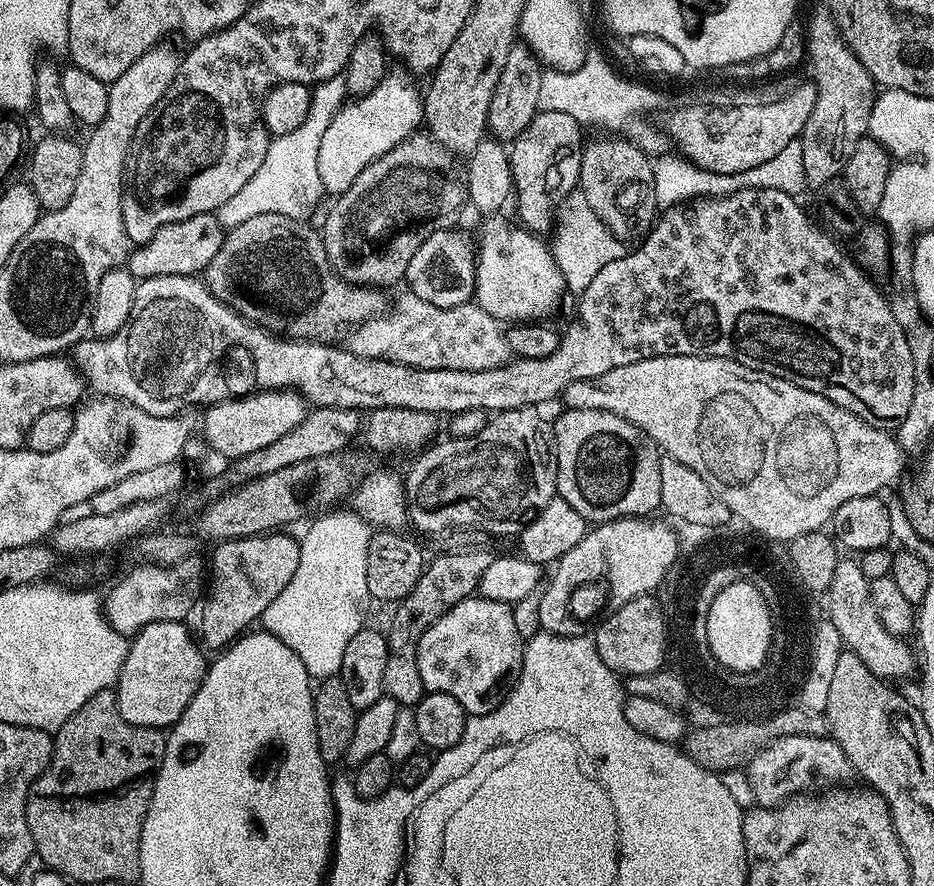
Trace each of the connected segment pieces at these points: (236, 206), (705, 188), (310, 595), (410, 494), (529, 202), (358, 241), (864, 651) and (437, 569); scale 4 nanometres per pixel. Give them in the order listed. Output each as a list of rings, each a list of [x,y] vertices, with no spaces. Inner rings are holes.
[[[338,75],[312,88],[312,105],[298,130],[275,137],[266,150],[262,166],[254,178],[234,194],[218,210],[218,219],[225,229],[255,218],[258,214],[286,214],[286,218],[307,221],[321,203],[322,189],[318,178],[318,146],[322,146],[322,134],[330,126],[330,118],[346,103],[344,77]]]
[[[799,138],[782,146],[774,154],[774,158],[766,158],[758,166],[750,166],[750,170],[742,170],[738,174],[718,174],[710,170],[702,170],[694,162],[685,160],[679,154],[667,154],[655,157],[652,165],[654,182],[652,191],[656,193],[656,203],[661,209],[667,210],[683,206],[697,198],[711,198],[713,196],[729,196],[743,188],[765,188],[766,190],[782,190],[782,194],[799,197],[800,191],[808,188],[806,170],[802,163],[802,142]]]
[[[329,511],[307,525],[308,533],[299,541],[301,557],[298,568],[290,582],[286,583],[286,588],[274,598],[274,602],[270,603],[262,617],[263,631],[286,642],[286,646],[290,646],[290,650],[294,650],[294,654],[302,658],[302,666],[306,666],[310,674],[339,673],[342,653],[350,643],[350,638],[354,638],[354,634],[358,634],[366,624],[364,603],[369,603],[370,600],[366,586],[366,558],[373,529],[356,512],[340,511]]]
[[[534,406],[506,410],[505,412],[495,413],[495,415],[489,419],[488,425],[478,434],[474,434],[474,438],[458,438],[457,440],[444,438],[441,444],[436,442],[423,449],[423,451],[413,459],[417,460],[413,462],[412,469],[409,470],[408,476],[405,475],[403,477],[408,518],[411,527],[416,527],[420,532],[429,532],[432,536],[438,535],[443,528],[481,528],[482,531],[493,532],[496,536],[515,537],[520,533],[557,495],[556,453],[554,448],[546,448],[546,430],[542,428],[544,419],[545,417],[542,414],[534,414]]]
[[[537,111],[526,130],[511,141],[514,205],[520,215],[519,223],[529,232],[547,233],[557,219],[564,197],[577,191],[586,143],[586,136],[580,132],[583,132],[581,124],[569,114]]]
[[[417,130],[402,142],[398,142],[398,146],[394,146],[394,150],[390,150],[386,154],[382,154],[382,158],[370,162],[366,166],[366,170],[362,170],[362,174],[358,174],[358,178],[354,178],[350,190],[339,193],[333,199],[336,201],[327,209],[325,224],[322,227],[322,235],[324,237],[326,258],[330,262],[330,266],[335,270],[336,275],[341,280],[348,280],[352,284],[362,284],[366,288],[378,288],[381,290],[388,290],[391,284],[401,283],[406,274],[406,266],[410,266],[410,258],[414,258],[414,253],[417,252],[418,246],[422,246],[422,242],[426,242],[426,238],[430,238],[430,234],[434,234],[443,228],[452,228],[455,225],[455,220],[460,216],[460,211],[463,210],[464,206],[466,208],[468,186],[465,183],[465,177],[462,175],[461,165],[459,168],[456,165],[456,161],[458,161],[457,157],[442,142],[429,135],[427,131]]]
[[[837,559],[836,569],[826,585],[826,599],[828,598],[827,619],[838,630],[841,645],[847,651],[853,652],[862,662],[866,662],[866,670],[885,682],[904,680],[908,675],[915,673],[918,668],[918,656],[907,643],[907,639],[890,634],[882,620],[874,610],[872,601],[872,586],[862,574],[859,563],[855,559]]]
[[[464,548],[461,552],[444,552],[427,561],[424,572],[418,578],[414,590],[405,600],[399,601],[396,617],[392,620],[392,629],[387,629],[388,661],[386,662],[387,678],[384,680],[384,691],[396,701],[405,705],[415,705],[426,689],[422,682],[422,674],[418,674],[418,646],[422,642],[422,634],[442,618],[458,602],[477,595],[482,574],[486,574],[486,566],[490,566],[493,553],[484,548]]]

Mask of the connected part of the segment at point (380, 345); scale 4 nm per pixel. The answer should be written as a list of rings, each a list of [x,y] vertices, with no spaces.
[[[403,294],[396,300],[396,305],[389,307],[383,316],[376,316],[372,320],[367,320],[364,324],[357,324],[355,328],[347,333],[346,347],[348,351],[353,352],[356,356],[361,356],[367,360],[389,360],[395,364],[402,366],[410,366],[411,368],[421,368],[422,370],[474,370],[481,372],[482,370],[490,370],[491,368],[501,368],[507,364],[510,359],[508,350],[508,338],[505,329],[502,327],[501,321],[495,320],[490,314],[486,314],[486,310],[482,310],[480,305],[475,302],[466,304],[459,304],[458,306],[450,306],[443,308],[442,306],[434,306],[430,302],[422,302],[422,298],[413,296],[411,294]]]

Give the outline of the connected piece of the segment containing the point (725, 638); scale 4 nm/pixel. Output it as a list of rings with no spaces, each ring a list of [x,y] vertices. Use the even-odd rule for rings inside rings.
[[[731,581],[723,585],[710,606],[706,634],[709,648],[717,662],[743,670],[753,666],[760,667],[764,649],[772,646],[773,613],[767,599],[752,582]]]

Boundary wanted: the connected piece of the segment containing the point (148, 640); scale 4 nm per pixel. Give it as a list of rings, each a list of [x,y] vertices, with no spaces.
[[[154,622],[131,637],[126,662],[114,685],[118,710],[126,722],[143,728],[171,729],[190,706],[204,681],[205,649],[188,633],[187,623]]]

